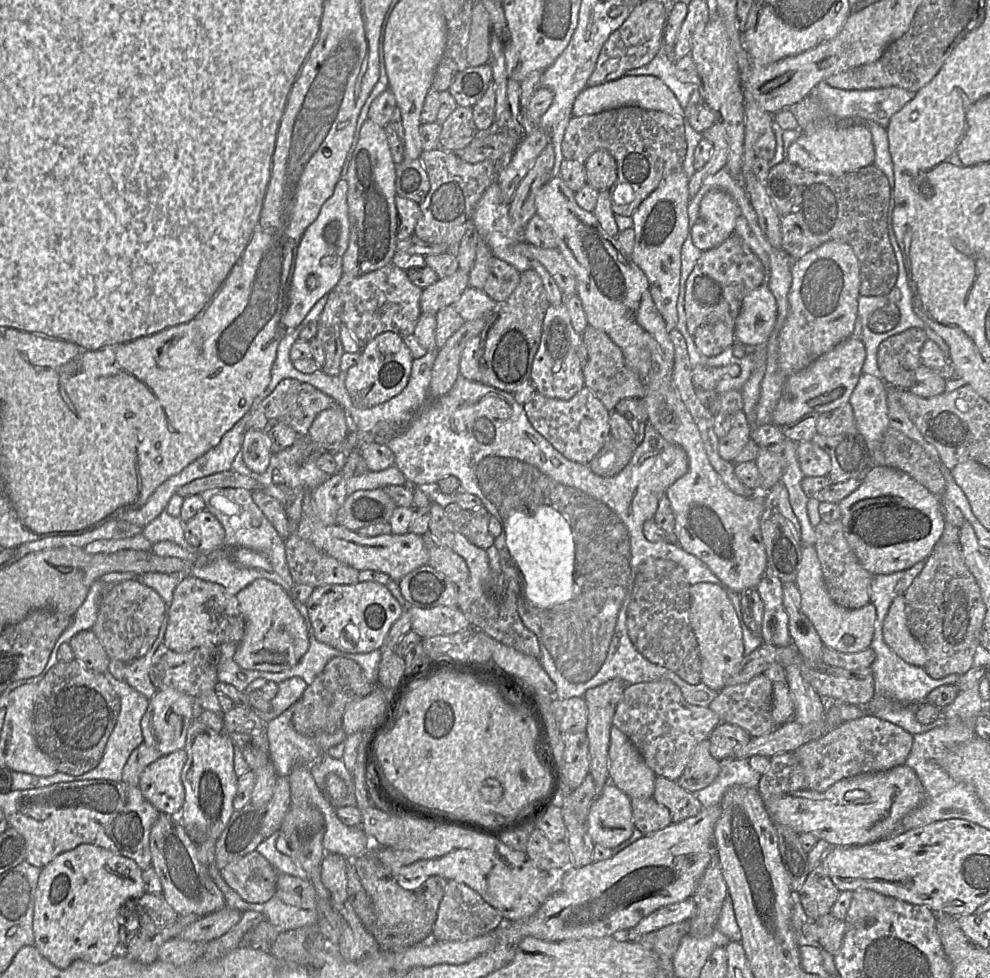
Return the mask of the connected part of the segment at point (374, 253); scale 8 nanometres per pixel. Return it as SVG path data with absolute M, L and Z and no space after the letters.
M370 118L359 129L359 139L342 168L341 178L348 183L347 204L350 221L349 244L343 255L343 273L357 277L381 269L392 263L397 252L398 213L395 204L396 163L393 161L384 128Z

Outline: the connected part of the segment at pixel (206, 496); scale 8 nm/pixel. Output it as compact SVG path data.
M214 488L201 494L205 510L214 515L225 530L224 548L249 548L264 555L271 563L274 573L289 586L295 584L286 560L285 540L252 499L252 492L243 488Z

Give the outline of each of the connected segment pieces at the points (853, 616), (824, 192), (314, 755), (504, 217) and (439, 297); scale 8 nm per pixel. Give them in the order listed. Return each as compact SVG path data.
M814 546L803 548L795 583L801 594L801 610L814 625L824 647L845 653L857 653L870 648L875 630L875 606L869 603L860 609L850 610L836 604L826 588L821 563Z
M784 160L773 166L763 186L781 224L782 247L797 260L828 241L849 244L860 263L860 296L888 294L896 286L902 253L890 229L892 186L873 164L841 176L803 169Z
M294 705L284 711L280 716L266 724L272 765L279 777L287 777L299 765L310 765L331 747L344 743L345 732L340 729L335 733L316 733L314 736L299 734L292 723Z
M499 185L484 191L473 213L473 225L480 238L489 246L493 257L512 265L522 273L531 269L532 260L512 251L512 246L524 241L511 223L509 205L501 200Z
M458 269L454 274L437 280L423 289L420 298L422 313L435 314L451 306L469 288L469 273Z

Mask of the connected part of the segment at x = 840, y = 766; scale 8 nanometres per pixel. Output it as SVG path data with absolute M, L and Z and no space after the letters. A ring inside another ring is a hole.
M871 714L844 722L821 738L804 744L795 755L805 774L806 789L825 792L836 782L859 774L884 772L904 765L914 736L901 727Z

